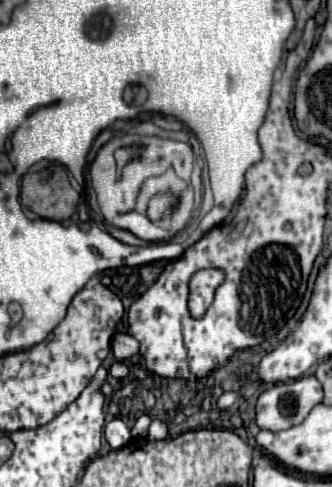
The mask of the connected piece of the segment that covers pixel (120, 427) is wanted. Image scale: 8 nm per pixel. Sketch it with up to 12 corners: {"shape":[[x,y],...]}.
{"shape":[[120,418],[106,424],[104,436],[114,450],[132,438]]}

